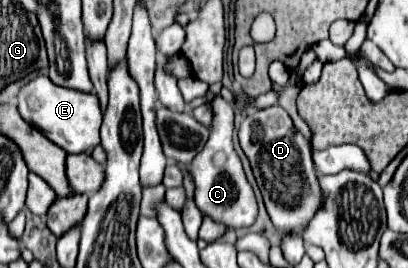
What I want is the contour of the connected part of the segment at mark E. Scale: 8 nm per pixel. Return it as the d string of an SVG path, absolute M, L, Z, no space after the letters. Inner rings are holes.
M39 76L23 86L23 90L19 92L19 114L25 122L39 128L51 142L55 142L69 154L91 152L95 146L101 144L101 108L97 94L55 86L47 76Z

